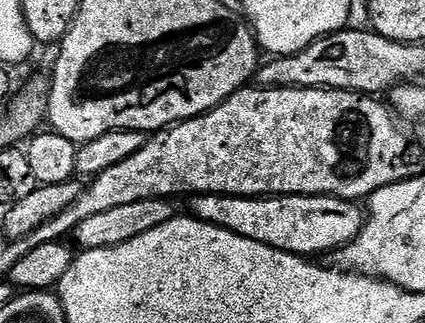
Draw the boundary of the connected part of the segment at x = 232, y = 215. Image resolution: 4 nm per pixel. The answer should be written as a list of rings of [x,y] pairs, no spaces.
[[[197,195],[190,200],[191,214],[203,223],[238,233],[259,244],[270,245],[271,248],[284,252],[316,257],[318,253],[331,253],[340,250],[353,240],[361,231],[365,216],[363,210],[355,202],[334,198],[329,195],[273,195],[273,196],[241,196],[241,195]]]

